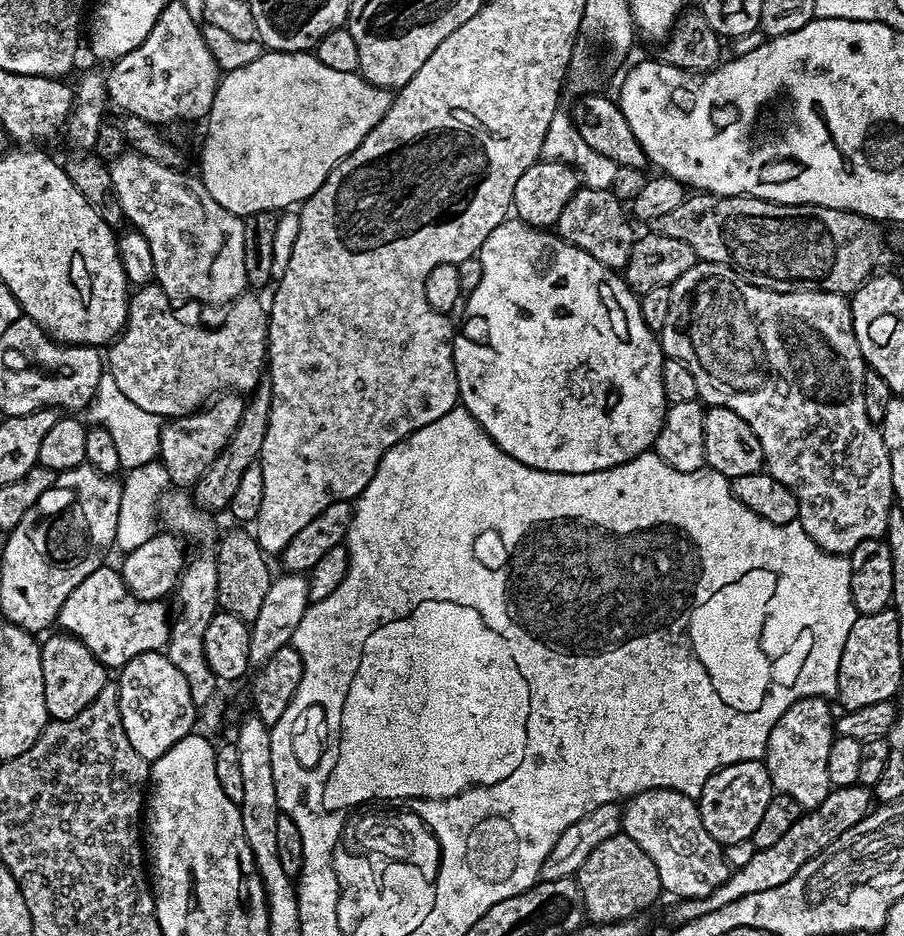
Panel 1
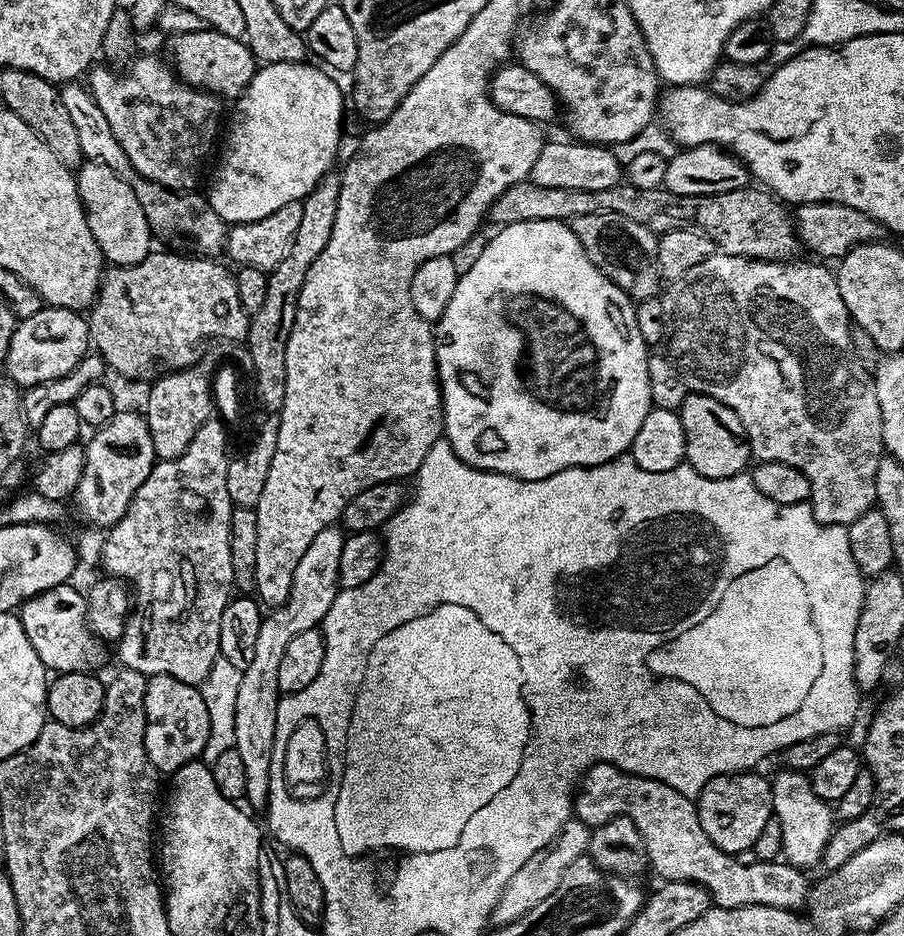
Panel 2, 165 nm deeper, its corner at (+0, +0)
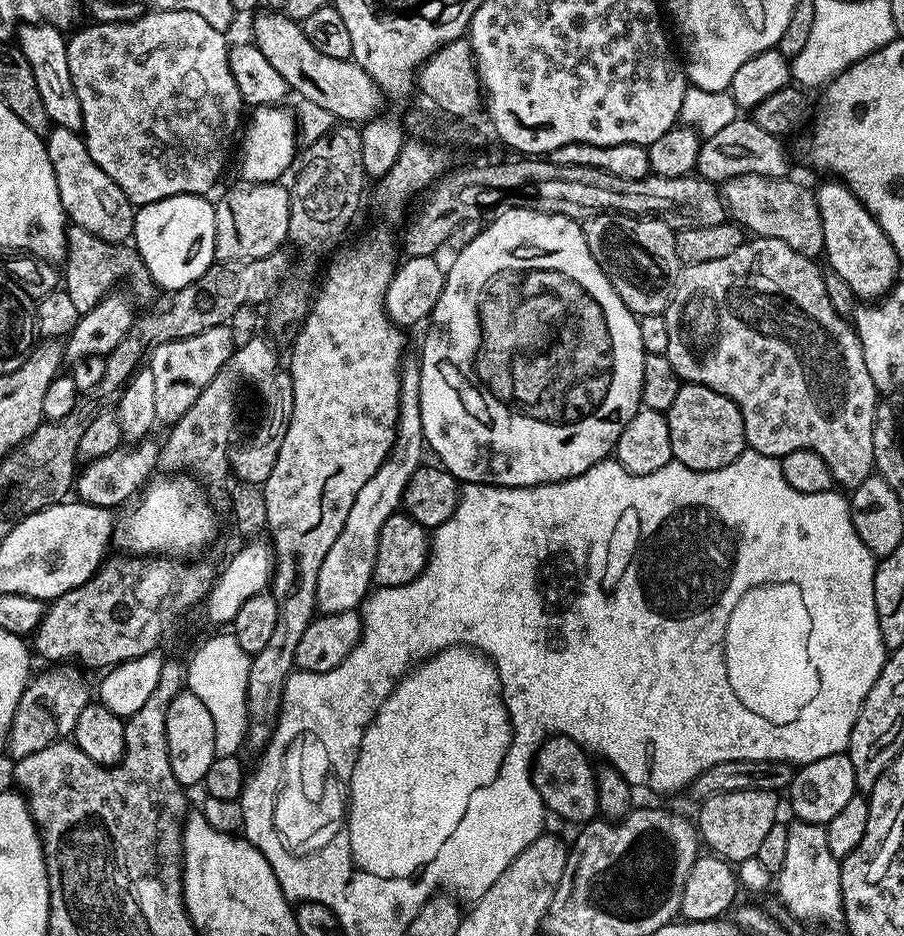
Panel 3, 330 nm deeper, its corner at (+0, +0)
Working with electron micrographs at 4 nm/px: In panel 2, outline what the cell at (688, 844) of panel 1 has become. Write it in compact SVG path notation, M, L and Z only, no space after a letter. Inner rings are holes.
M595 764L584 773L572 801L575 819L581 820L590 828L601 828L619 816L630 818L634 826L638 826L638 834L642 834L642 842L646 846L648 863L651 871L664 876L665 881L685 880L704 886L711 894L713 903L722 909L736 909L746 905L770 905L786 908L792 911L801 909L807 903L810 892L810 880L801 869L784 860L758 861L747 866L738 863L733 853L724 852L714 846L709 835L702 830L702 822L696 813L696 805L689 797L678 794L666 782L658 782L654 778L642 778L629 772L621 772L612 764Z

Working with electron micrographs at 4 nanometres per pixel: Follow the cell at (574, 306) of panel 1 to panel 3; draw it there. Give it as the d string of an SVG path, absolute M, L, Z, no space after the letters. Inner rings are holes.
M506 210L506 214L487 221L482 232L478 234L478 238L466 246L465 249L457 251L454 258L456 258L456 261L454 261L452 265L450 263L447 265L446 275L444 277L444 289L426 324L428 333L424 336L424 349L418 353L420 362L420 409L422 410L424 442L430 449L431 455L433 452L433 454L440 459L437 460L439 467L456 477L457 481L463 482L468 486L535 488L537 486L551 486L551 484L559 480L575 480L578 474L590 470L590 466L594 466L599 460L609 459L609 457L613 455L622 430L626 430L630 418L634 418L634 414L640 411L642 407L640 402L640 395L642 394L642 362L644 361L646 353L642 346L639 319L636 313L631 312L629 308L624 305L622 298L618 298L614 286L610 286L606 274L602 274L600 264L594 262L594 254L590 254L590 246L586 246L583 227L581 227L577 221L571 220L569 216L563 216L562 214L550 214L549 212L539 212L538 210Z

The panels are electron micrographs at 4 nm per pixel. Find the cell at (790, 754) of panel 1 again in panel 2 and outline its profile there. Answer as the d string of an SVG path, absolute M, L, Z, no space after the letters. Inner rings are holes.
M780 770L775 774L771 777L772 815L782 826L783 859L798 869L809 870L823 861L824 847L834 827L833 805L815 793L809 773Z

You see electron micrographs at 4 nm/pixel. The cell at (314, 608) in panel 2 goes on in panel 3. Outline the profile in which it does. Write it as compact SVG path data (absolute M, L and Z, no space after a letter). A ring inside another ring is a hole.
M408 358L400 366L400 409L392 451L374 478L370 478L370 482L358 490L358 498L354 498L354 506L350 506L350 514L346 514L346 526L342 526L334 546L330 546L326 562L322 562L322 570L318 570L316 607L323 615L354 612L363 605L364 597L369 595L373 587L372 571L374 554L378 552L378 530L382 530L382 522L386 522L386 518L390 518L401 507L404 491L414 470L422 467L423 460L420 459L424 452L426 456L420 409L420 362L419 359Z

